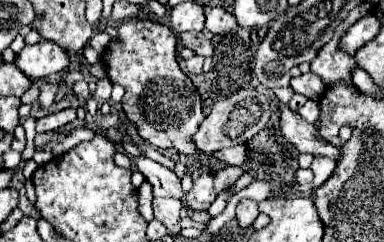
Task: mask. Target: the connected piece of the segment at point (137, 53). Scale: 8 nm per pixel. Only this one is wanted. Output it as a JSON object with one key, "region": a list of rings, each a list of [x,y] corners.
{"region":[[[143,18],[125,20],[117,28],[117,40],[109,42],[103,54],[103,62],[107,68],[107,78],[113,84],[121,84],[125,88],[125,96],[121,100],[123,112],[137,126],[139,136],[143,140],[159,148],[175,148],[179,150],[179,154],[185,154],[191,158],[201,156],[201,150],[193,146],[193,134],[197,132],[197,126],[203,122],[205,116],[201,112],[201,100],[193,82],[177,64],[177,36],[169,26],[153,20],[143,20]]]}

